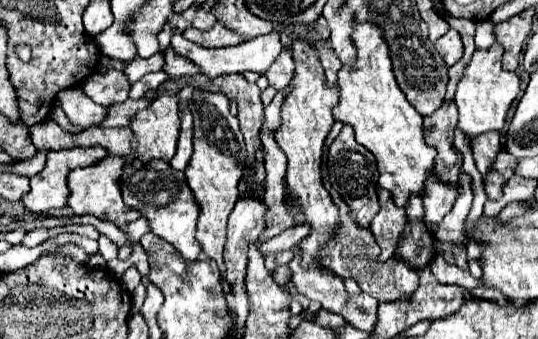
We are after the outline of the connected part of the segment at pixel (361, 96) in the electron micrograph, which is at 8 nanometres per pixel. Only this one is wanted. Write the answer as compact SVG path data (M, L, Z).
M358 22L354 24L352 40L358 48L358 58L354 66L342 66L338 72L340 102L334 108L334 118L354 128L356 140L376 158L380 172L378 184L392 194L396 206L406 208L412 194L424 196L424 182L432 176L436 150L424 142L422 116L406 100L394 80L390 52L382 32L378 32L374 24Z

